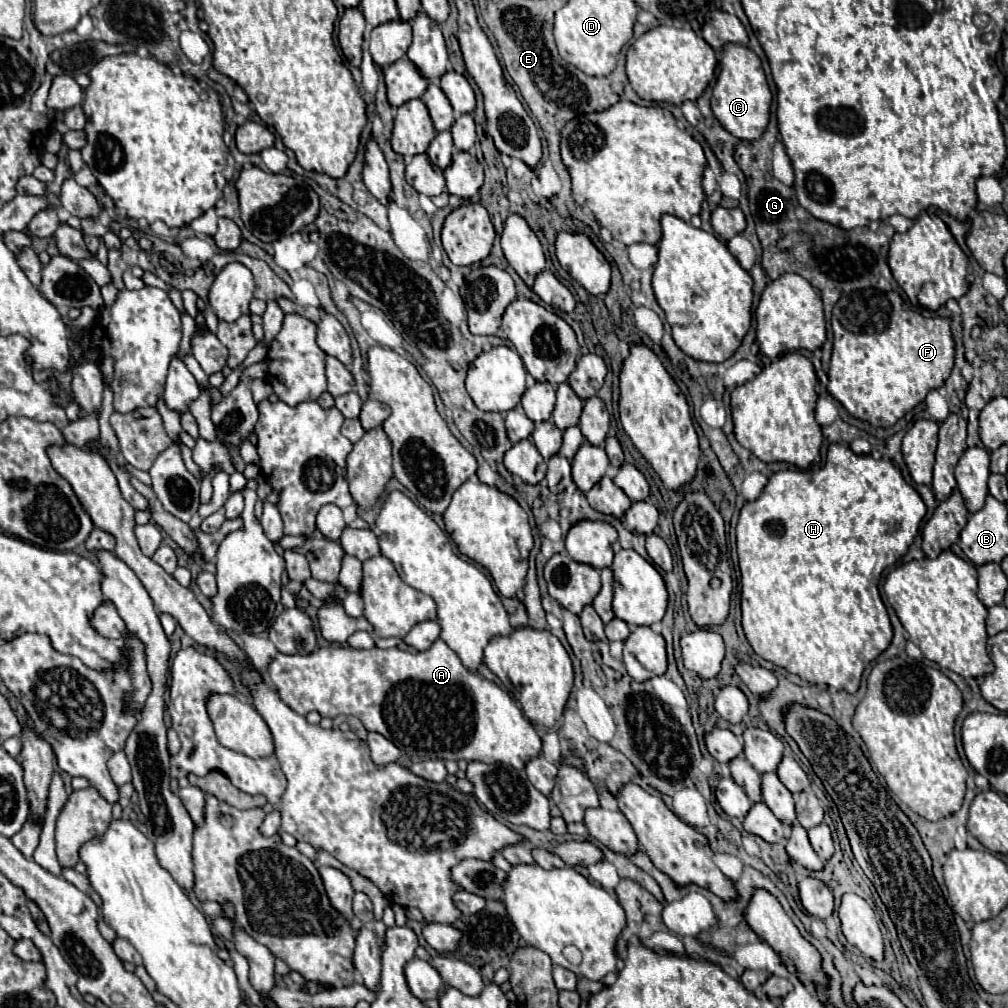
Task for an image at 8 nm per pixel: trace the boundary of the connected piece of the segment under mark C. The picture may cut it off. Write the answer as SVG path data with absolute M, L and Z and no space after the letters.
M729 43L721 51L719 61L719 77L711 95L711 109L717 121L739 139L759 139L769 123L769 107L771 107L771 91L761 67L759 57L745 45Z

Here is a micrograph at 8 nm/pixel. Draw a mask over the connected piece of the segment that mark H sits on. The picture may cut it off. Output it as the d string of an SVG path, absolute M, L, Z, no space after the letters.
M839 443L829 446L827 461L817 471L779 471L779 473L771 475L761 497L751 503L745 503L739 513L739 521L737 521L737 555L739 555L739 569L741 569L743 631L751 643L753 651L759 657L787 669L789 673L799 675L807 683L813 683L813 685L825 683L829 687L843 689L847 693L855 693L859 689L863 669L879 653L883 653L887 649L887 645L891 643L891 637L893 637L891 621L889 621L887 609L885 609L879 589L877 589L881 573L887 567L895 565L907 553L909 545L913 543L913 539L919 531L919 525L921 525L925 513L927 513L927 509L925 509L925 503L921 501L919 493L911 485L905 483L905 479L893 467L890 460L880 458L875 461L871 455L857 455L848 446Z

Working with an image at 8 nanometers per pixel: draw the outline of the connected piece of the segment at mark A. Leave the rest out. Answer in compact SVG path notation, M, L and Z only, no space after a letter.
M437 639L423 653L393 649L351 649L347 645L327 645L311 655L277 655L269 665L269 677L279 687L279 697L295 713L307 715L317 711L321 717L355 715L367 731L377 731L393 741L411 759L443 761L481 761L505 763L523 769L531 757L541 753L541 737L531 721L523 715L517 701L497 683L481 677L477 671L463 667L455 651Z

